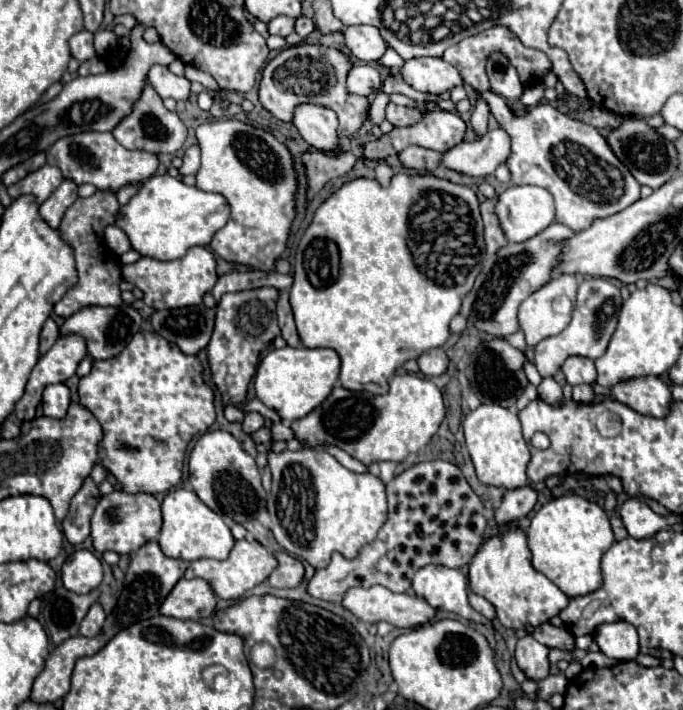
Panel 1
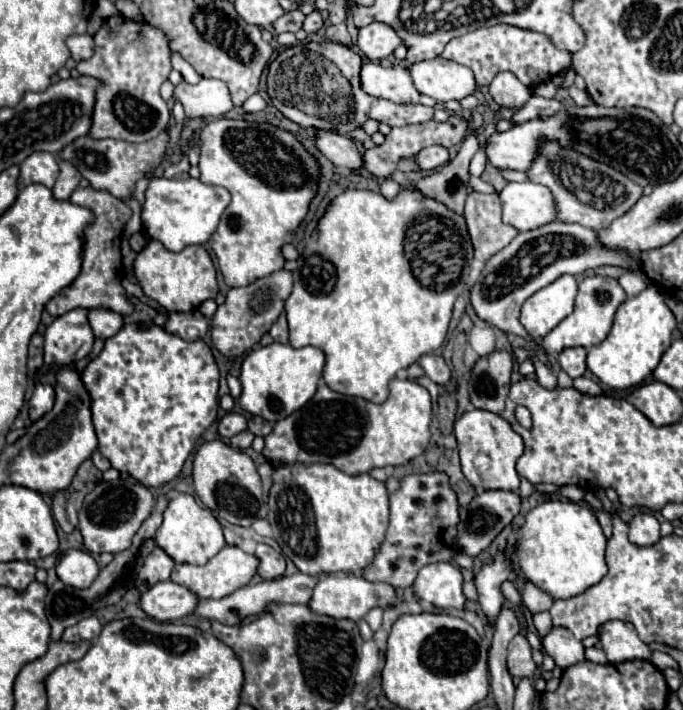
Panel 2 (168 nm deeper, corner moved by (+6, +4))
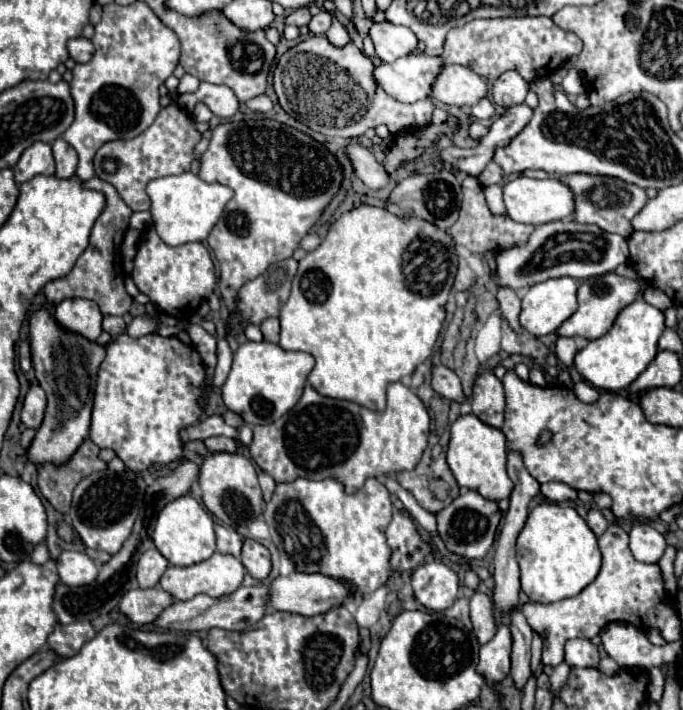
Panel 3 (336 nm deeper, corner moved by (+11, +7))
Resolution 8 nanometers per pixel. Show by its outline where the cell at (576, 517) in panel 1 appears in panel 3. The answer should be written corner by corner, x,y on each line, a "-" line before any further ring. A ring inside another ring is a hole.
542,503
534,507
518,535
518,565
522,591
534,603
554,603
578,595
590,585
600,571
600,549
596,535
586,521
572,509
558,503

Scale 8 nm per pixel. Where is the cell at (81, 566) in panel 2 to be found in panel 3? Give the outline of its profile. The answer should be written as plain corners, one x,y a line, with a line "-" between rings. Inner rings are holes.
64,551
58,557
58,575
64,585
82,587
96,579
98,567
92,557
82,551

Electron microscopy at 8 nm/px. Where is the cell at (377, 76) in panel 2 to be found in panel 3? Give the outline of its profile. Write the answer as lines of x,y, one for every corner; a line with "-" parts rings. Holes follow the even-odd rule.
412,53
408,57
402,57
394,63
382,63
376,67
374,77
376,83
394,99
402,101
402,103
414,103
420,99
426,99
432,91
432,83
436,83
436,75
440,75
444,67
444,61
440,57
428,57
424,53

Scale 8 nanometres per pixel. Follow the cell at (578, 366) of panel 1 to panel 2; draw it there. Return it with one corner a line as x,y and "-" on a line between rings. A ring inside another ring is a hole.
565,348
559,354
559,366
561,370
565,370
571,378
579,378
585,372
585,348

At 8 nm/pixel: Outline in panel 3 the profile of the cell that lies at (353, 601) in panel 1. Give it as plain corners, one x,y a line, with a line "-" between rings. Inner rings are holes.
294,571
288,577
278,575
274,581
268,583
268,609
300,613
300,615
320,615
330,607
340,605
352,593
354,593
352,587
348,587
348,583
340,583
338,579
326,575
304,575

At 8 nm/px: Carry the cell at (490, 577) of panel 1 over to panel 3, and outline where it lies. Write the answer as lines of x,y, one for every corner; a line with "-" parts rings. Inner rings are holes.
476,591
470,599
470,619
474,625
474,635
478,639
478,643
488,643
494,633
496,633
496,621
494,621
494,603
492,599
482,593

